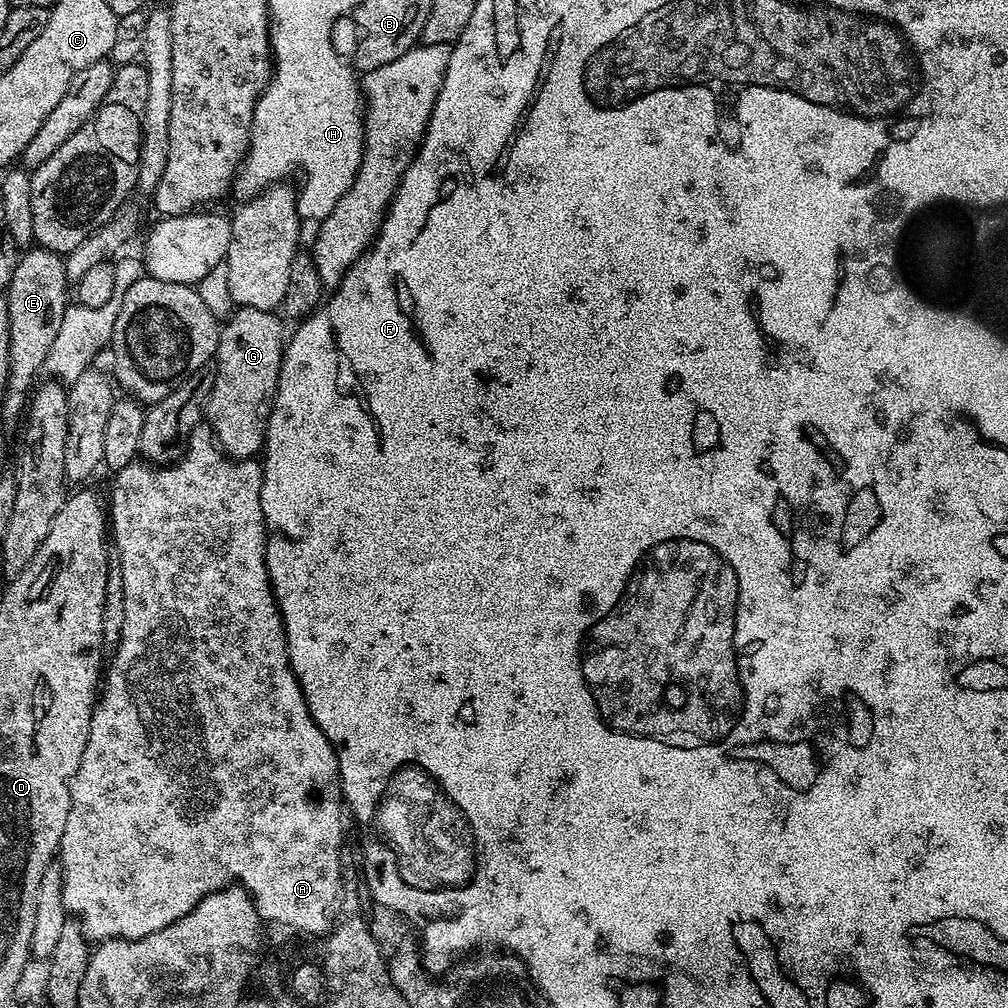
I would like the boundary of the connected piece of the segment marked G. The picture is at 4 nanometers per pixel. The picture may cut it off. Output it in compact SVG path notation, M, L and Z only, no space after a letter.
M237 307L232 315L223 321L220 340L216 343L214 357L216 377L208 395L206 422L212 428L212 433L216 435L216 443L220 445L224 455L233 460L253 459L264 447L264 431L268 429L272 400L276 396L280 367L286 347L285 321L276 315L275 311Z

